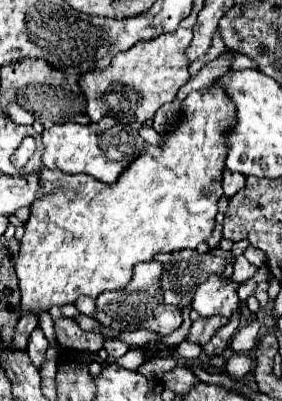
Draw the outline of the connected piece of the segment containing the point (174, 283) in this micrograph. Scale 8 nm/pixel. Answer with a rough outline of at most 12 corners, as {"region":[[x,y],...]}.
{"region":[[180,249],[164,263],[164,303],[184,309],[226,261]]}

